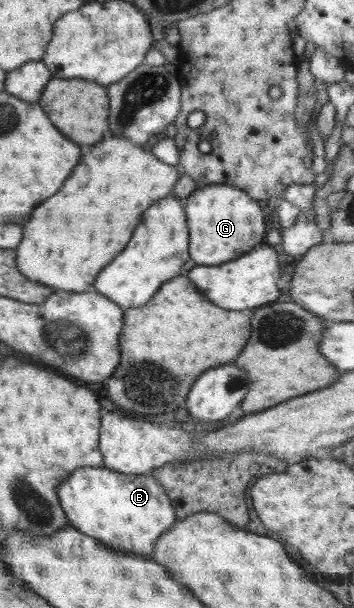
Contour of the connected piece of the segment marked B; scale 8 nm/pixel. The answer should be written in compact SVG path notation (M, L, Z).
M102 466L80 467L58 484L57 497L67 523L106 544L110 550L152 557L156 539L176 522L164 486L148 474L124 474Z

